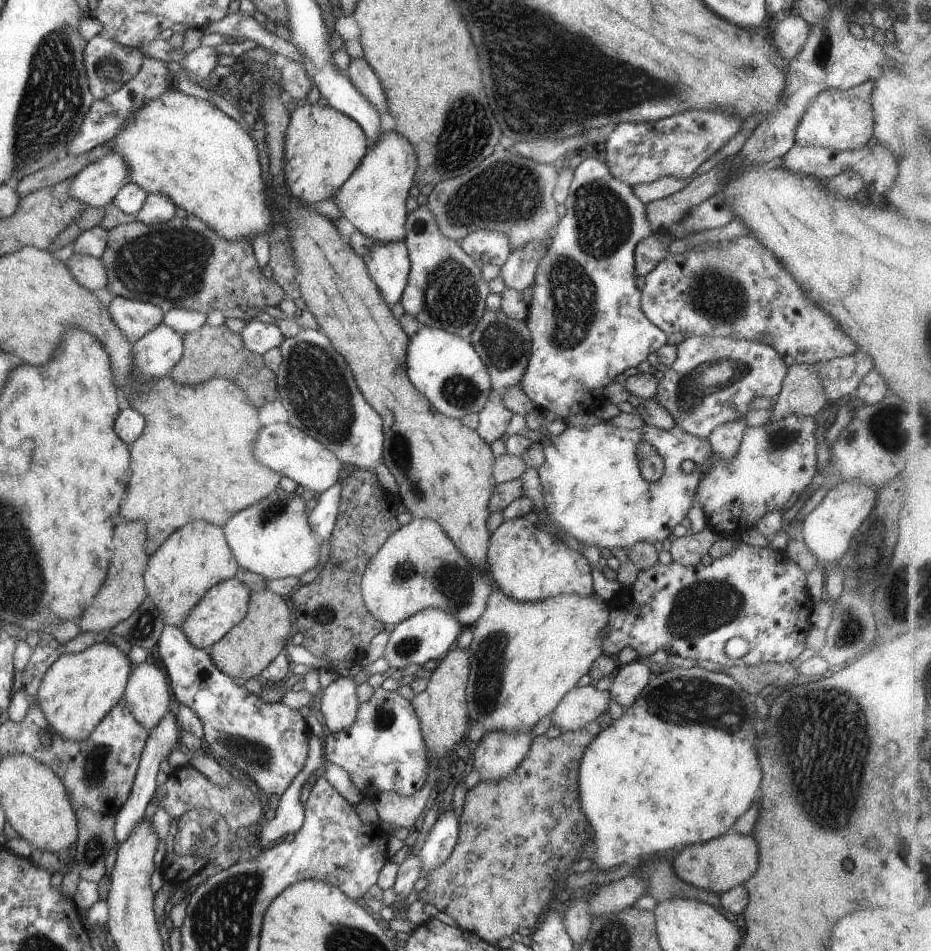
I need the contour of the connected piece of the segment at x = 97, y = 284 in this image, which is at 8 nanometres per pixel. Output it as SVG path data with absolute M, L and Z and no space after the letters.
M73 253L65 264L75 280L87 290L97 290L107 284L106 270L100 258Z

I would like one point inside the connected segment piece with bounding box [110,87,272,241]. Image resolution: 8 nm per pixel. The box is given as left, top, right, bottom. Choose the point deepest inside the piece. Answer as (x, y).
(176, 145)

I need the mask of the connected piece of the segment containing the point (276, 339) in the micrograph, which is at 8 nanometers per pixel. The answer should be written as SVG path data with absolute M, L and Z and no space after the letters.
M258 320L247 322L240 337L249 352L260 355L269 348L279 346L284 339L276 325Z

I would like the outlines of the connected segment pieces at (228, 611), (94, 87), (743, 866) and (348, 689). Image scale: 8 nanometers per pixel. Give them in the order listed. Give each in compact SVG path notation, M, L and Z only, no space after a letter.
M237 576L214 584L189 611L180 626L181 632L193 646L207 650L245 616L250 594L248 586Z
M103 34L95 35L85 42L82 55L88 87L94 100L104 99L114 90L121 88L130 78L133 78L137 74L144 57L137 47L126 47Z
M730 831L717 838L680 848L677 856L670 861L670 867L681 881L706 891L723 894L730 888L742 885L757 870L756 839Z
M339 675L324 688L320 711L326 733L343 731L354 722L359 704L355 687L352 678Z

